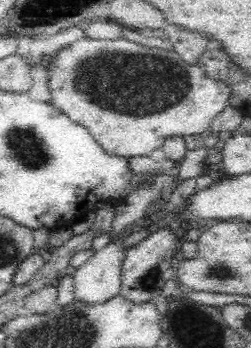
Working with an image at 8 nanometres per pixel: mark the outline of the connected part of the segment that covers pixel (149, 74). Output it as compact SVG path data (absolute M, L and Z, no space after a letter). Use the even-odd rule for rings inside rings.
M82 37L72 42L64 52L50 64L48 74L50 82L47 87L52 95L50 104L56 106L63 114L76 124L86 128L102 144L107 153L118 156L150 156L169 137L190 135L205 136L211 129L212 122L228 106L232 97L232 87L218 79L208 76L197 64L188 64L176 51L160 48L144 48L125 38L118 40L96 40ZM98 100L112 100L112 104L94 104Z

